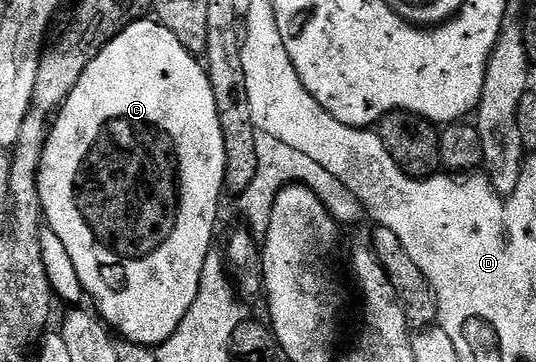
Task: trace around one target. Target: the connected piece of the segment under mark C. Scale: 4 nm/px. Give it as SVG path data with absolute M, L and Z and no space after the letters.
M154 18L138 20L116 34L116 38L112 38L112 42L108 42L108 46L104 46L104 50L100 50L92 62L88 62L88 70L80 74L80 82L76 82L72 94L68 94L53 117L50 137L46 139L38 167L38 189L45 223L67 247L80 286L87 297L94 299L93 307L97 315L122 340L147 346L165 342L174 333L176 326L180 326L184 314L188 314L188 306L196 302L204 262L215 243L214 223L218 220L218 203L224 197L224 134L220 130L220 114L216 114L216 98L212 94L210 79L199 57L184 50L184 46L180 46L180 38L176 38L172 30Z

